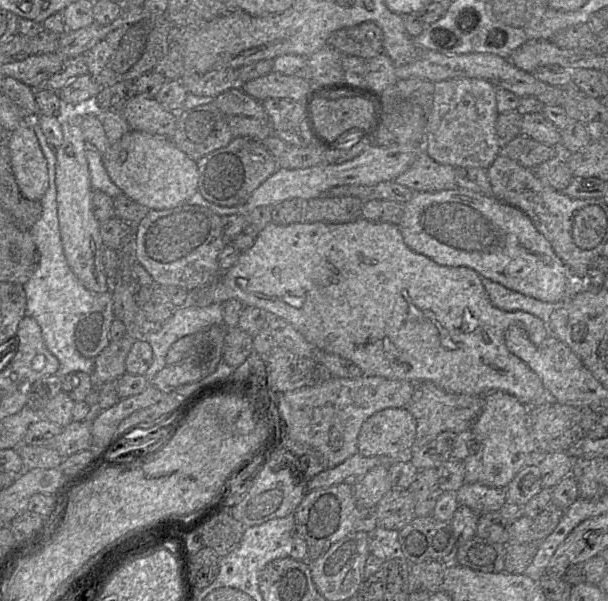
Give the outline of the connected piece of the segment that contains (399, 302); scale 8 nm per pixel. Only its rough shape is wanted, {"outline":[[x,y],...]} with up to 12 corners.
{"outline":[[271,221],[230,299],[365,376],[556,402],[505,345],[548,326],[398,225]]}

